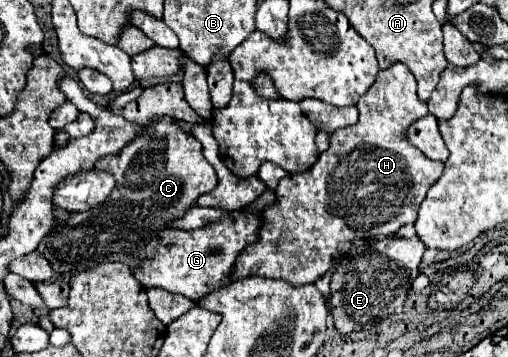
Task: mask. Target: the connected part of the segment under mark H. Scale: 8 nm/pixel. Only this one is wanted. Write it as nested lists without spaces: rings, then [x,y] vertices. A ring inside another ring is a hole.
[[[392,63],[388,69],[378,73],[374,85],[358,99],[356,109],[360,113],[358,121],[332,133],[330,147],[320,153],[316,165],[310,171],[288,175],[280,181],[276,187],[280,203],[276,203],[276,207],[268,207],[268,211],[262,215],[266,223],[260,229],[260,239],[250,243],[236,257],[234,269],[230,273],[232,281],[260,275],[286,281],[294,287],[312,283],[328,271],[340,241],[354,241],[356,237],[370,235],[394,235],[402,225],[416,221],[418,207],[424,201],[428,187],[444,173],[444,163],[428,159],[402,135],[410,123],[428,115],[428,105],[416,95],[414,75],[408,71],[408,67],[404,67],[404,63]]]

